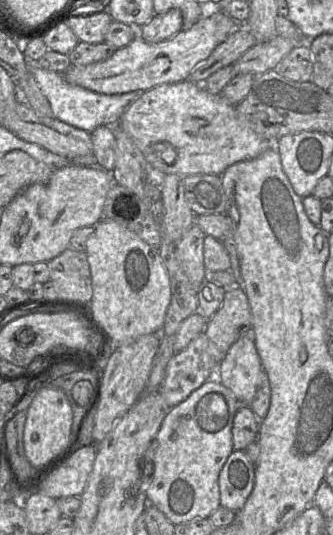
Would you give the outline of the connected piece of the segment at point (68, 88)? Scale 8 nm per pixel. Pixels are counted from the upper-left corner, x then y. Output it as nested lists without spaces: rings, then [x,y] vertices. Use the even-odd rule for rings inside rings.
[[[37,62],[31,65],[31,73],[41,92],[48,99],[54,117],[89,133],[102,125],[114,126],[118,124],[123,112],[146,92],[146,90],[135,90],[113,95],[96,93],[81,86],[69,84],[62,73],[45,70]]]

